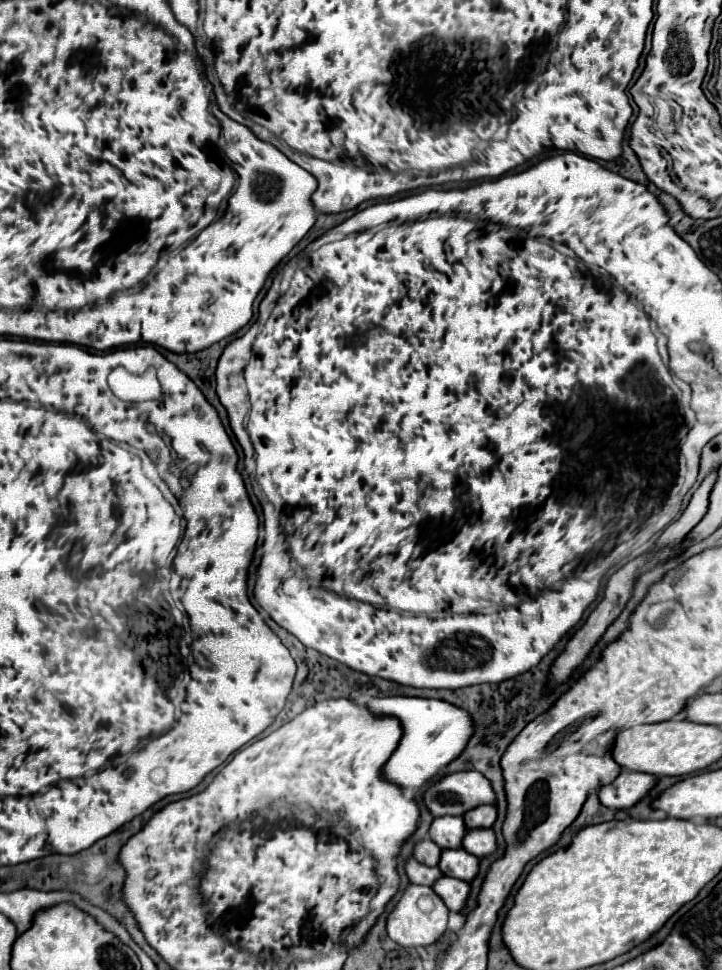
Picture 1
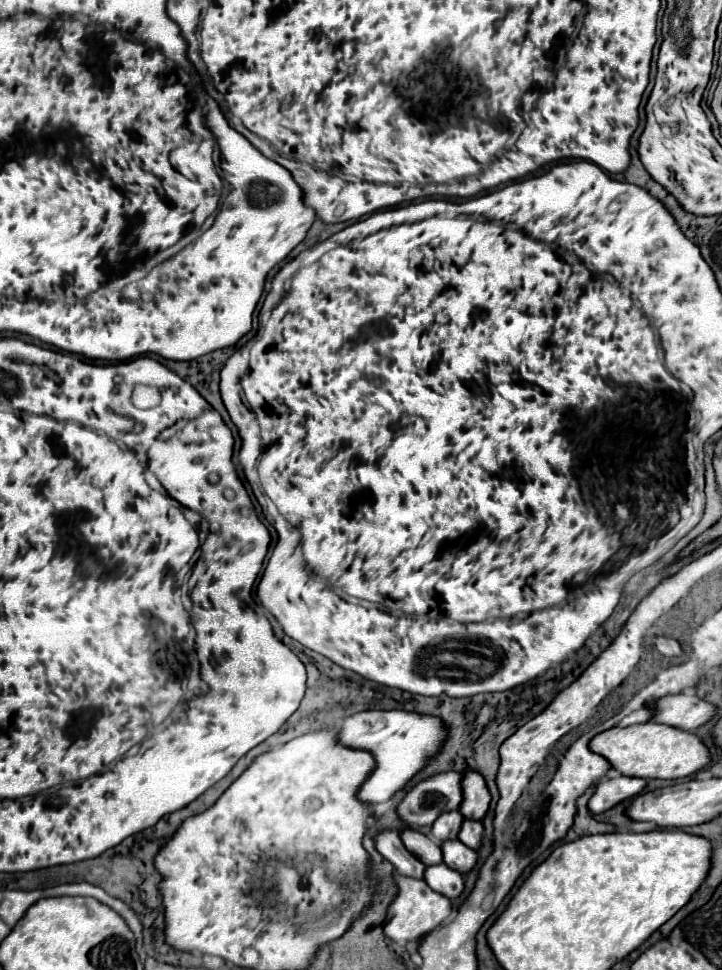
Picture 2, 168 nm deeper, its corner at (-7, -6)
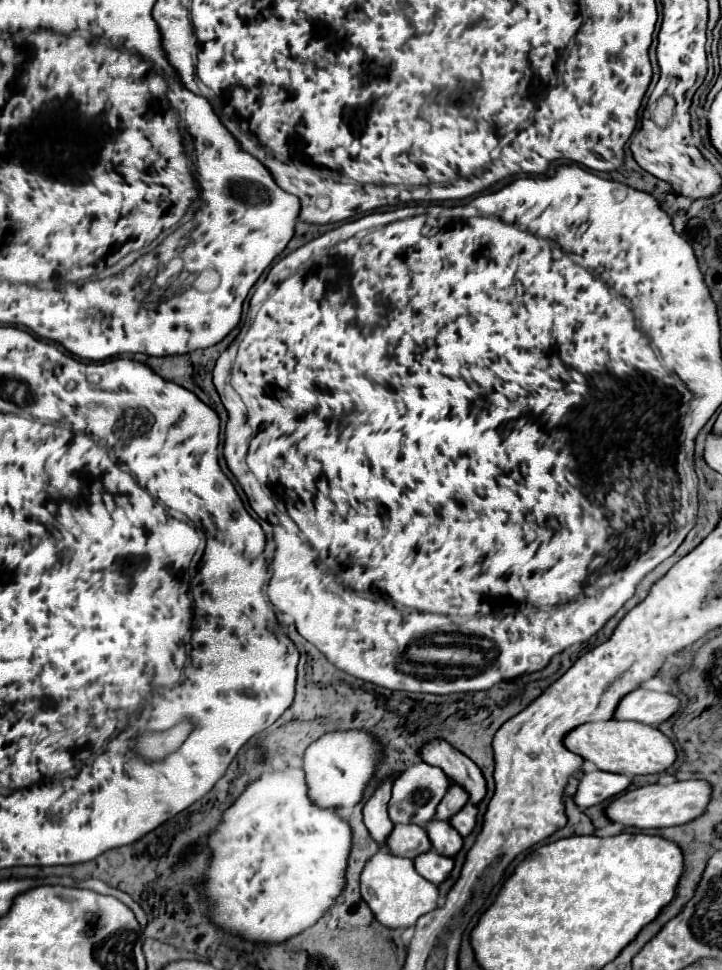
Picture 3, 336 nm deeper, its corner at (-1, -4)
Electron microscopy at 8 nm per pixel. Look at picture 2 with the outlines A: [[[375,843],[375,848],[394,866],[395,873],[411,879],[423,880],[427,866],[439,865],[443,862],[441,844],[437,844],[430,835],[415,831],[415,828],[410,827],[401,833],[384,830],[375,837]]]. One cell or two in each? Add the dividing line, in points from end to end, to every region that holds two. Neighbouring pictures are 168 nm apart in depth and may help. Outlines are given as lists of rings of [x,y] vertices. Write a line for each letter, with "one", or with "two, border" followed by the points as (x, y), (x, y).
A: two, border (401, 833), (400, 838), (405, 847), (426, 866)

